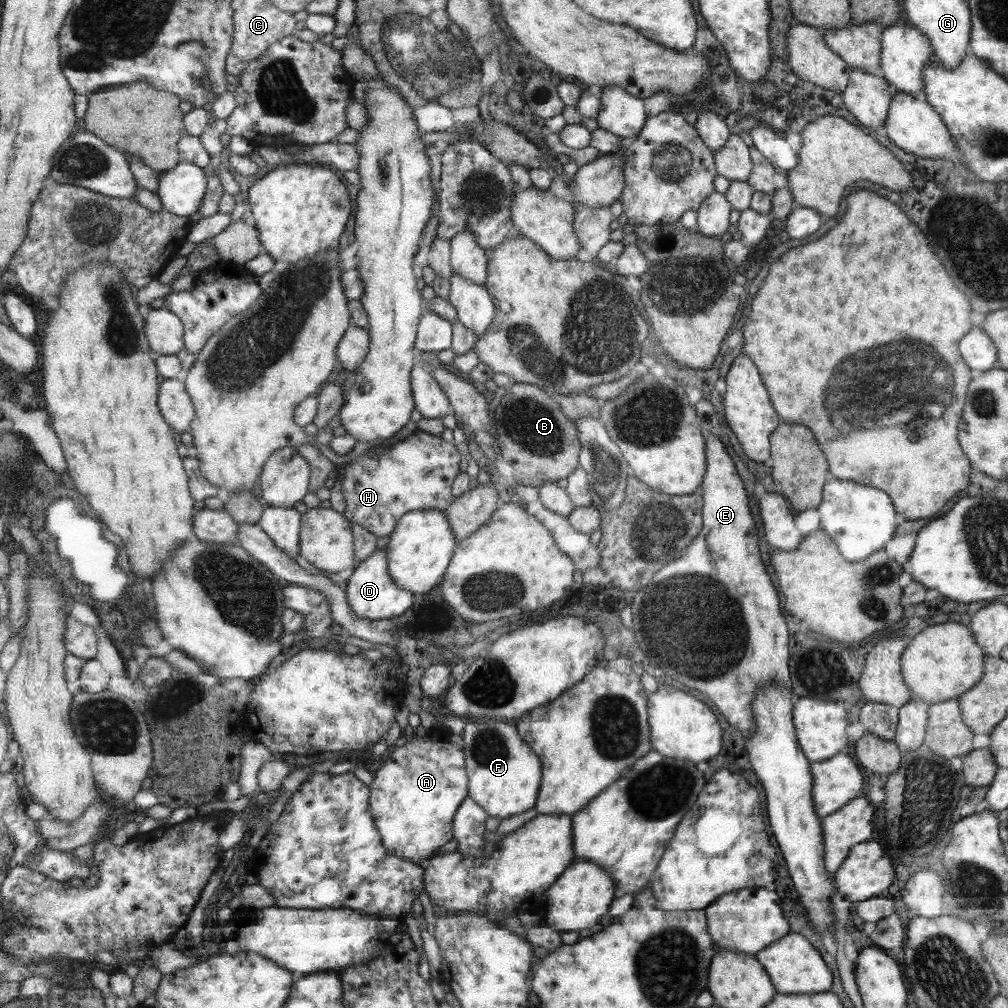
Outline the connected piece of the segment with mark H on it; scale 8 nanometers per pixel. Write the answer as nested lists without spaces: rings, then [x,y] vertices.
[[[415,430],[413,434],[397,442],[379,455],[360,455],[349,463],[343,464],[343,476],[339,478],[341,496],[346,507],[341,511],[346,519],[353,524],[362,526],[367,532],[376,537],[391,534],[396,528],[397,521],[412,510],[435,509],[444,511],[454,496],[451,493],[453,479],[459,473],[457,463],[462,455],[459,454],[453,443],[444,442],[425,432]]]

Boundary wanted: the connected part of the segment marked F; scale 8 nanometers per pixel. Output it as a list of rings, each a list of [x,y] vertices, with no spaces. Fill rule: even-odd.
[[[483,720],[483,722],[467,722],[460,735],[464,741],[464,766],[468,776],[468,798],[473,799],[484,808],[489,817],[506,819],[520,814],[536,805],[537,794],[540,791],[541,762],[535,752],[529,748],[523,738],[518,734],[515,725],[511,723]]]

